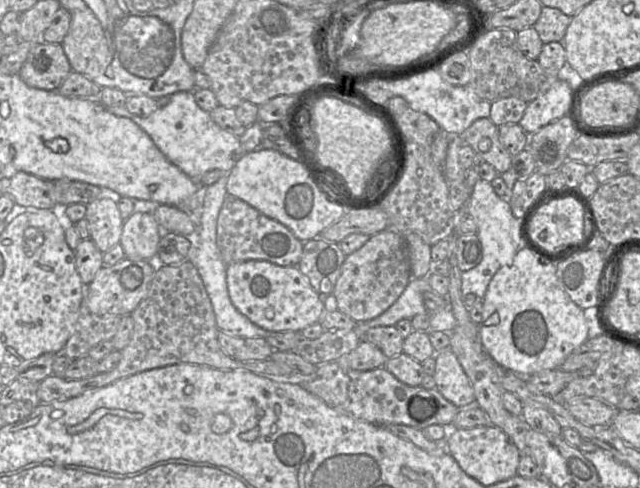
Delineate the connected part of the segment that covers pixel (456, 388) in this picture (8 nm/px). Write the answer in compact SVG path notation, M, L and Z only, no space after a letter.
M446 349L436 352L435 360L435 388L458 408L473 403L474 389L453 351Z

